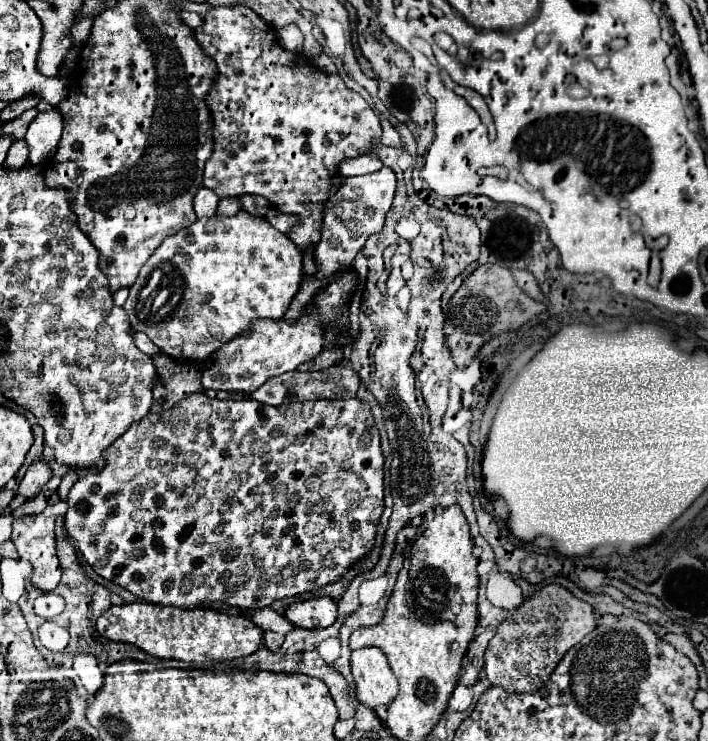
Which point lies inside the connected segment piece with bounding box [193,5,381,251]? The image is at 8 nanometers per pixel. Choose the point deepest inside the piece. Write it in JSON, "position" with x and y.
{"position":[281,127]}

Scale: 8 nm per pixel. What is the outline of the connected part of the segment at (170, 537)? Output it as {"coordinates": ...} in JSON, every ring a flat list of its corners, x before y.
{"coordinates":[[197,392,189,395,187,398,181,400,171,409,161,411,161,413,147,413,147,417,143,417,143,421,139,421,139,425,131,425,131,429,127,429,127,433,123,433,123,437,119,437,119,441,115,441,115,445,111,445,111,449,107,449,105,453,107,457,107,465,103,471,99,473,85,473,73,487,69,493,69,511,65,515,65,529,67,535,75,541,75,547,81,551,81,555,85,557,85,561,93,567,93,571,97,575,101,575,107,581,113,581,115,585,127,589,129,593,133,593,139,599,145,599,153,605,171,605,171,607,179,607,179,609,199,609,199,607,213,607,213,603,225,603,229,607,239,607,245,611,257,611,257,609,265,609,269,607,273,601,279,599,289,599,289,597,299,597,303,593,313,593,329,583,339,581,339,577,343,577,343,573,347,569,351,569,359,559,363,559,365,555,369,555,369,551,375,545,375,535,377,535,377,523,381,519,383,513,383,451,381,451,381,441,379,441,379,429,375,427,373,413,367,401,361,401,357,397,353,399,319,399,319,421,315,423,303,423,303,403,291,403,291,405,279,405,279,407,271,407,271,405,263,405,257,403,253,399,241,399,241,401,233,401,233,399,225,399,219,401,217,398,209,398,202,392]]}

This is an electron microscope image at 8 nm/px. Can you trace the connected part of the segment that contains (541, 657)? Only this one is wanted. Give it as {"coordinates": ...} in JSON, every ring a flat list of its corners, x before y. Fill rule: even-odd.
{"coordinates":[[543,585,533,597,525,599,507,621,503,621,489,641,485,653,485,673,491,685,507,691,533,691,551,675,563,653,577,645,595,629,595,615,589,603,577,599,561,585]]}

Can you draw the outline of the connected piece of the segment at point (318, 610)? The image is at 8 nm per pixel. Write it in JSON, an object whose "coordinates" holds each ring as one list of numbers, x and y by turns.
{"coordinates":[[329,597,309,599,309,601,295,601,285,617,291,625,301,629,319,629,329,627,337,621,337,605]]}

